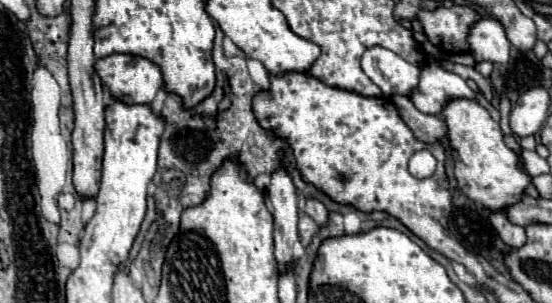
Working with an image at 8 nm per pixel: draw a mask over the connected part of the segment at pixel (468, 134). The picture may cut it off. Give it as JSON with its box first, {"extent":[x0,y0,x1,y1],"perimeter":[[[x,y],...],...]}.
{"extent":[443,100,531,212],"perimeter":[[[475,100],[447,102],[443,108],[443,120],[449,128],[447,136],[451,140],[451,148],[457,152],[453,154],[455,178],[461,184],[461,192],[491,212],[505,212],[509,206],[517,204],[525,196],[531,176],[523,168],[521,156],[505,144],[499,122],[495,122]]]}

